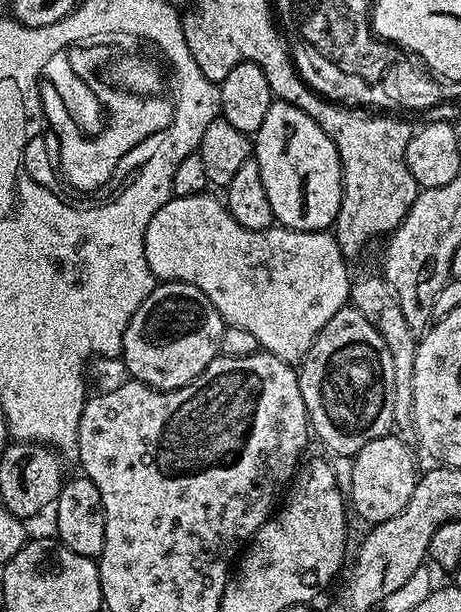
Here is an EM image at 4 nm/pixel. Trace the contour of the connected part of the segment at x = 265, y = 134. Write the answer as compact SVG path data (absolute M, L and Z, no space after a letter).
M279 100L268 107L264 123L260 123L258 132L252 137L252 157L260 167L260 179L264 179L264 191L268 191L268 203L272 203L274 220L279 226L321 233L329 230L338 220L342 202L342 160L320 123L300 111L300 107Z

